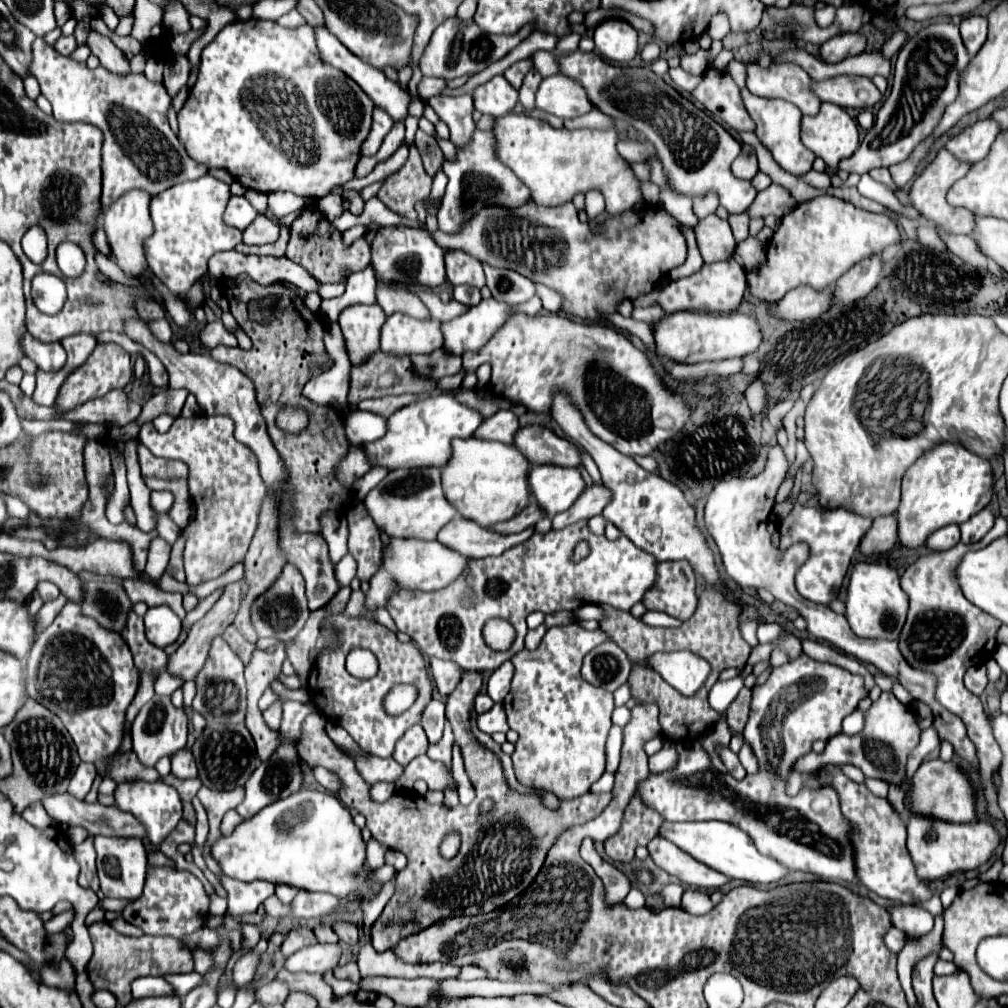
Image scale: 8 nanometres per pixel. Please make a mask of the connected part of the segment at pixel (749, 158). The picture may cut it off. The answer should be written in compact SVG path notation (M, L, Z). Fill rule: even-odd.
M743 144L741 148L741 154L735 158L733 166L731 166L733 174L737 178L743 178L743 180L751 180L755 174L757 174L757 156L755 156L755 148L749 146L749 144Z

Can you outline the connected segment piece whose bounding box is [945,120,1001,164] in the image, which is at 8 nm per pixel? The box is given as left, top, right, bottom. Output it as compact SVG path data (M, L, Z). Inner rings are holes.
M981 120L969 128L965 128L961 134L957 134L955 138L951 138L945 148L959 158L961 162L969 162L975 164L979 160L983 160L989 154L989 148L995 140L995 136L999 134L999 126L993 120Z

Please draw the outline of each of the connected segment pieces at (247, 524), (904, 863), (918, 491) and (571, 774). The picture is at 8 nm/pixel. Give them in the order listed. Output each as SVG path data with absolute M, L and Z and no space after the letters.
M177 416L165 434L143 424L139 438L153 456L179 458L189 466L187 486L195 506L195 518L185 526L187 550L183 550L183 568L187 584L197 586L225 574L243 560L257 530L259 510L267 488L265 482L261 482L257 458L253 458L253 452L247 446L241 446L241 442L233 438L233 422L221 416Z
M825 764L823 770L831 776L829 786L839 794L841 814L853 826L853 834L849 834L849 838L853 838L853 848L855 848L853 858L857 858L859 882L883 898L901 900L905 904L911 900L931 898L931 890L925 884L921 884L921 880L915 874L915 866L905 846L905 840L907 840L905 824L901 822L891 802L887 798L873 796L865 784L857 784L849 780L835 764Z
M945 442L925 452L907 468L901 480L901 506L895 512L899 544L905 548L917 548L925 544L925 538L929 538L933 530L947 524L963 524L991 502L991 484L991 464L961 444Z
M571 622L567 626L549 628L537 650L521 650L511 658L515 664L515 676L511 690L503 700L503 708L511 730L519 732L511 760L515 776L521 784L545 788L557 798L577 798L589 792L589 786L605 772L605 740L611 728L613 694L585 682L579 674L583 656L605 640L607 636L601 630L587 632L577 622Z

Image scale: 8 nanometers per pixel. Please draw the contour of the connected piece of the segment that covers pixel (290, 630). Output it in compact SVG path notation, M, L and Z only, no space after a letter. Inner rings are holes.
M285 564L279 578L271 584L271 588L255 600L255 604L251 608L251 622L253 622L253 628L259 638L273 636L273 638L287 642L287 640L293 640L297 636L297 632L305 626L309 614L311 614L311 610L307 608L305 580L293 564Z

